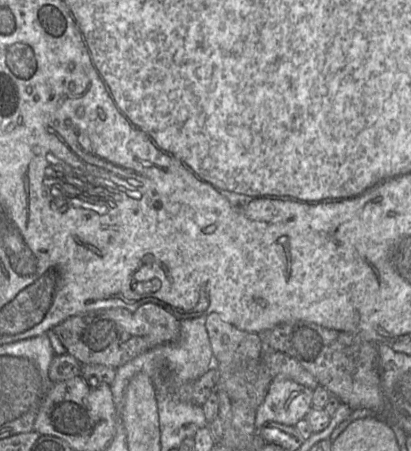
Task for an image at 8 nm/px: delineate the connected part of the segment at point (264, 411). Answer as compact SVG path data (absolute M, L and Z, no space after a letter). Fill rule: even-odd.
M273 379L264 401L256 409L255 427L268 422L294 426L312 406L313 390L289 379Z

